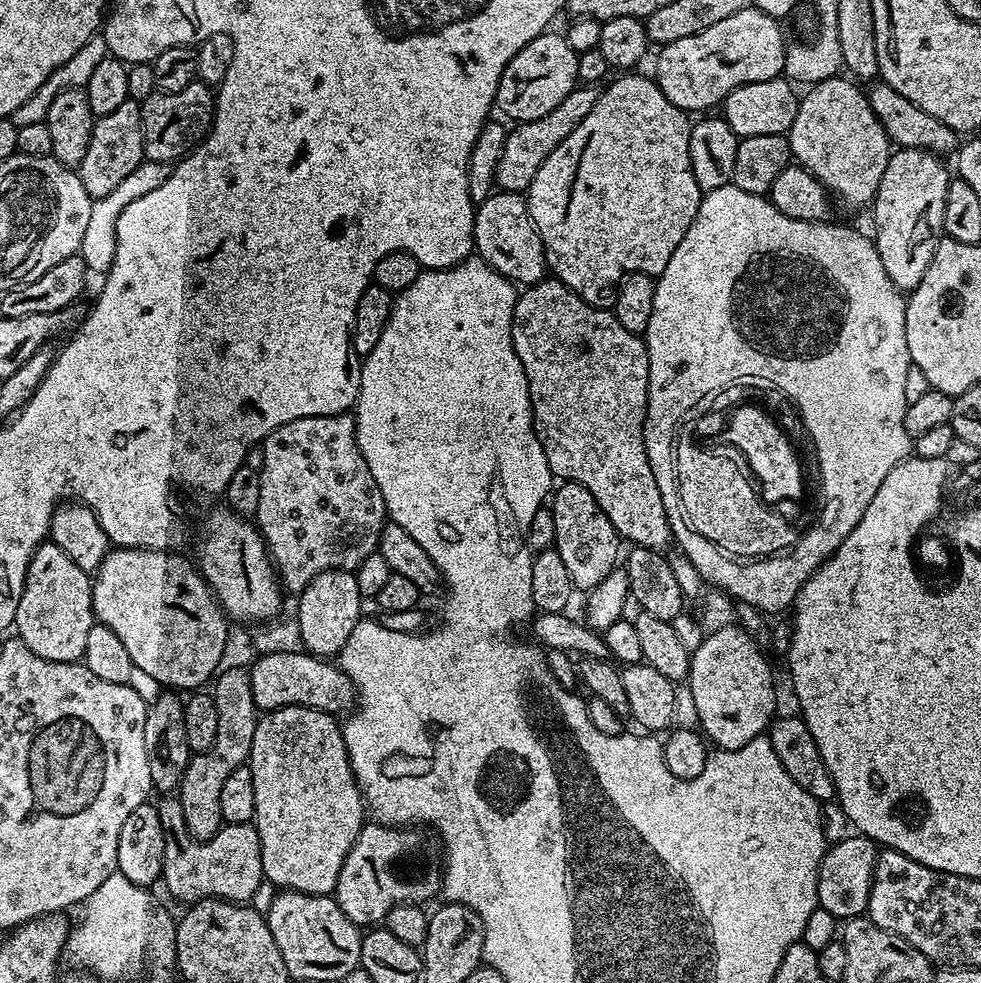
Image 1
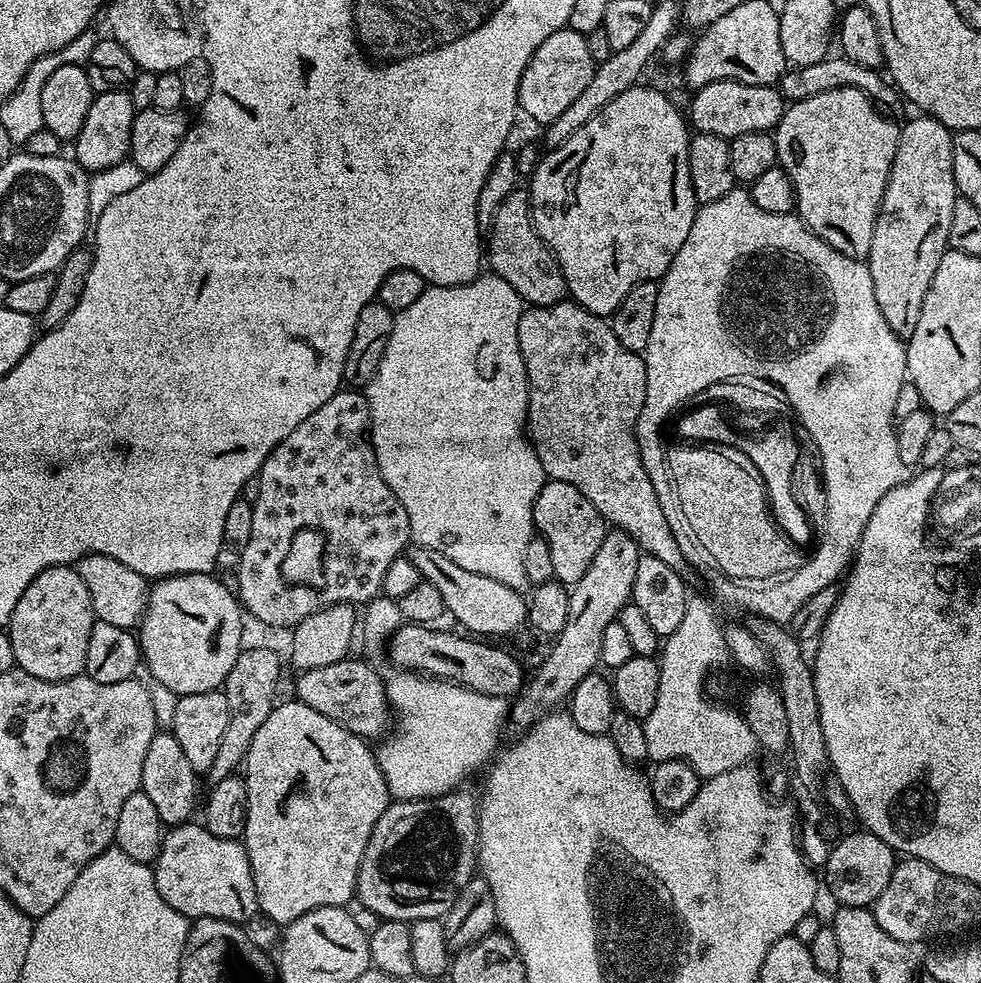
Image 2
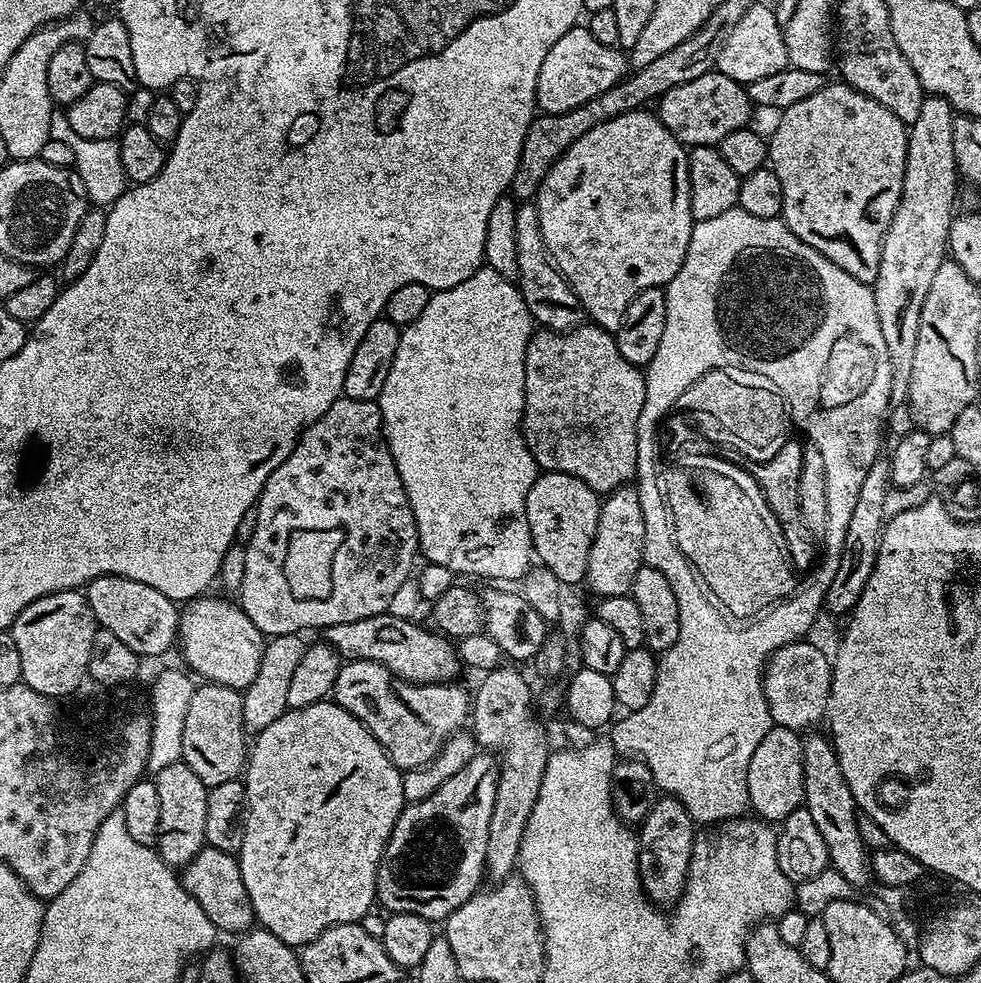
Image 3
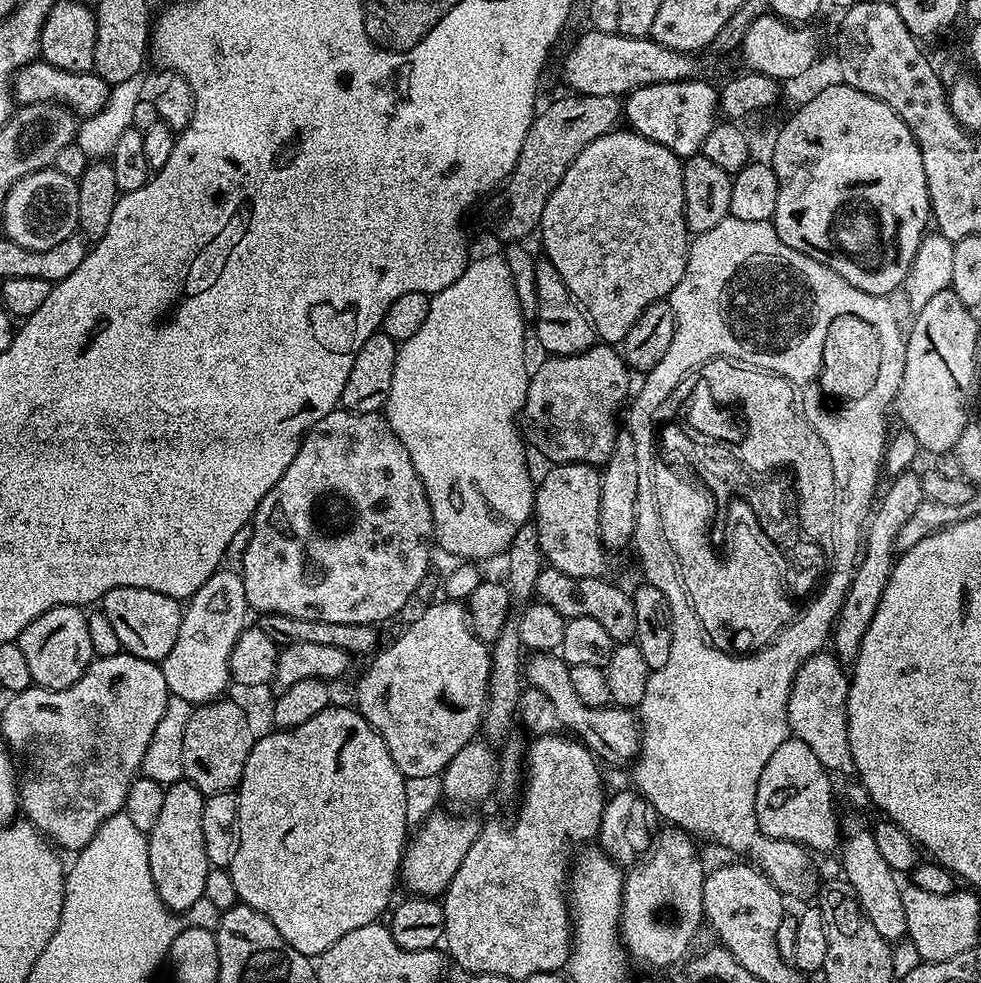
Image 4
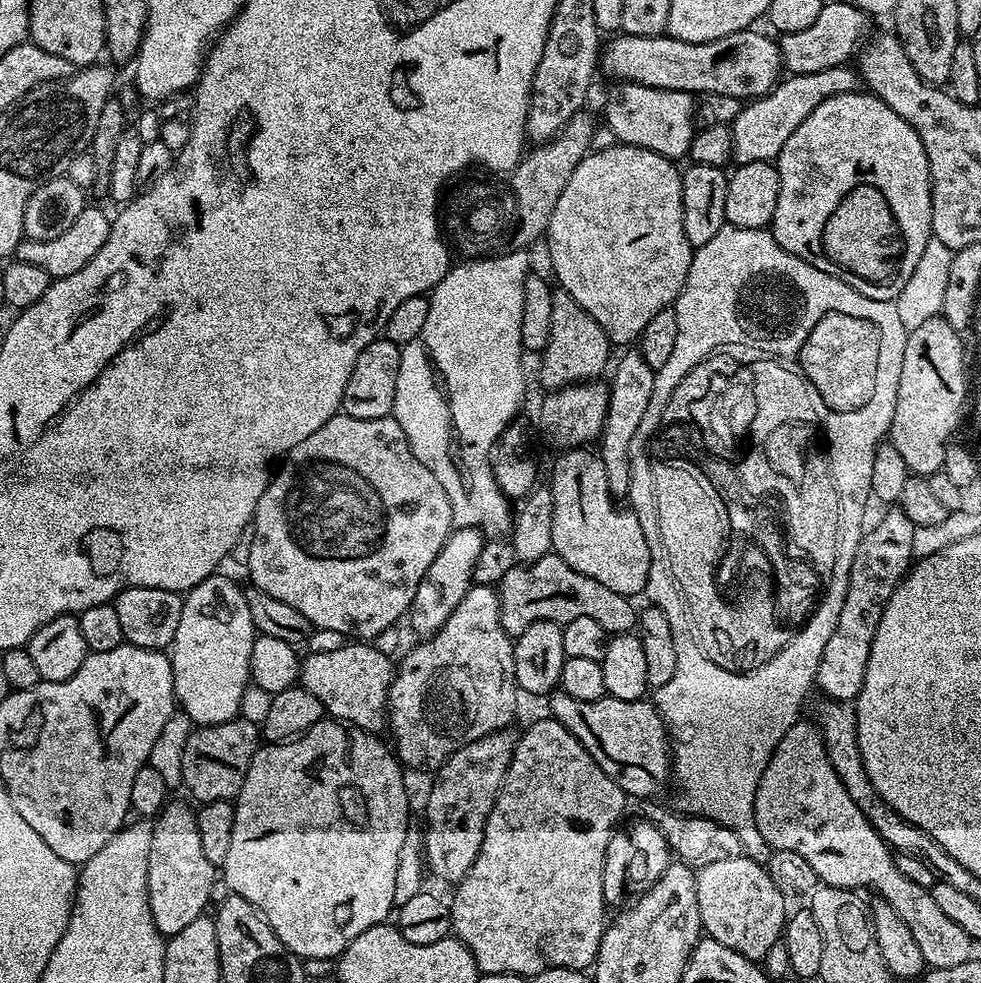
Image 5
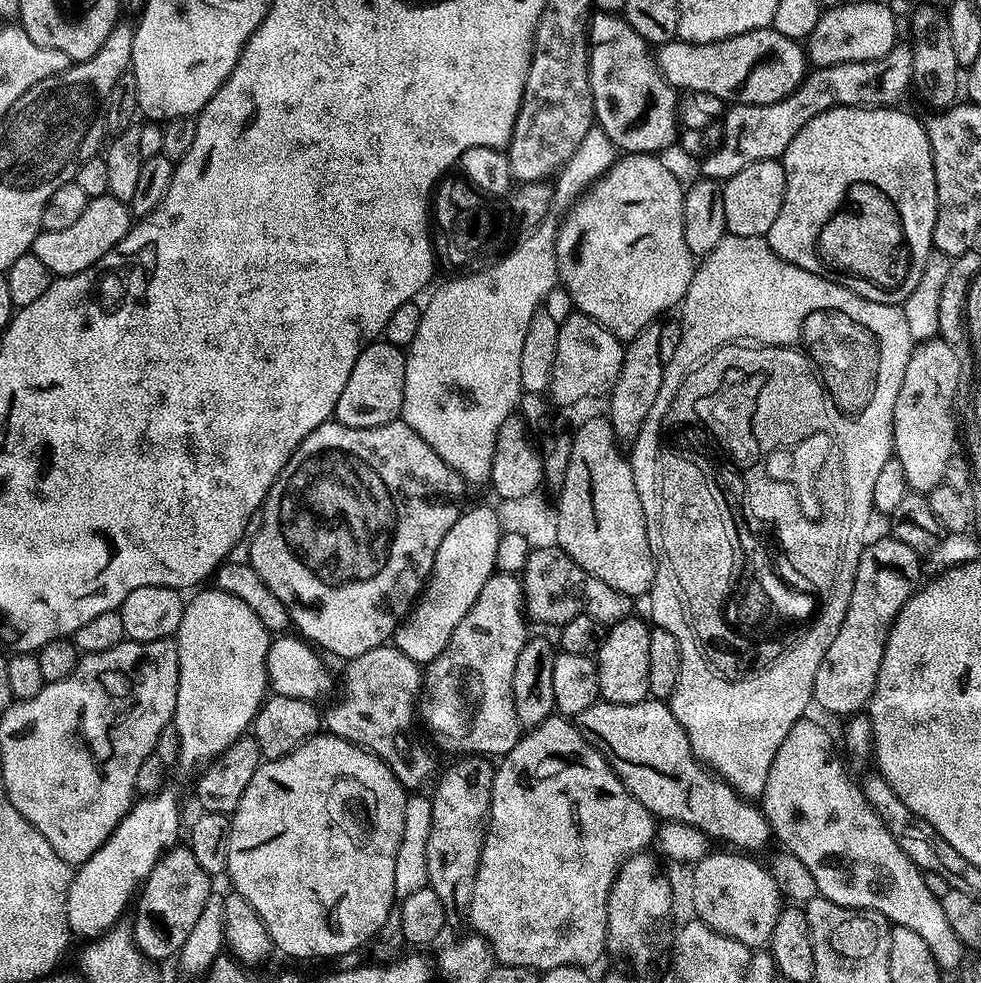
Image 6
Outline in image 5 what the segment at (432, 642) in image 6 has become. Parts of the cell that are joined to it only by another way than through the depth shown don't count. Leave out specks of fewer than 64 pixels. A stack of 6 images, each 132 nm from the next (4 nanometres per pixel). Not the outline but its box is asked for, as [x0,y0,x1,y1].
[406,528,485,637]

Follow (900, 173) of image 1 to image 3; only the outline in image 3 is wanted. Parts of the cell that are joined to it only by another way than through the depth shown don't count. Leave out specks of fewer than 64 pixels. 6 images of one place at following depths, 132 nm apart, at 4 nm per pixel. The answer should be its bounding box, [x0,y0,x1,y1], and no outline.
[871,95,956,406]

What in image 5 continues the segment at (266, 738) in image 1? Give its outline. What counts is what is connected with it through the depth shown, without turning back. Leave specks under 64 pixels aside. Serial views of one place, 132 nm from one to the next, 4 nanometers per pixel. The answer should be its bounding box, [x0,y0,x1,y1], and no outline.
[222,720,408,961]

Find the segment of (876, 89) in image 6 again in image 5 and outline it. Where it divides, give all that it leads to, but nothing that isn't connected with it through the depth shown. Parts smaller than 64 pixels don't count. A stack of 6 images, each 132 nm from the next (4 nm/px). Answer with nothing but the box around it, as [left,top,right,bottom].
[730,64,862,165]

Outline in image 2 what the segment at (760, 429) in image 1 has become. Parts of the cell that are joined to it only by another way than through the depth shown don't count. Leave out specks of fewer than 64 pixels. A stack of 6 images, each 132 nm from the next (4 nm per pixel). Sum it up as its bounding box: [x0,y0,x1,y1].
[720,420,814,546]

